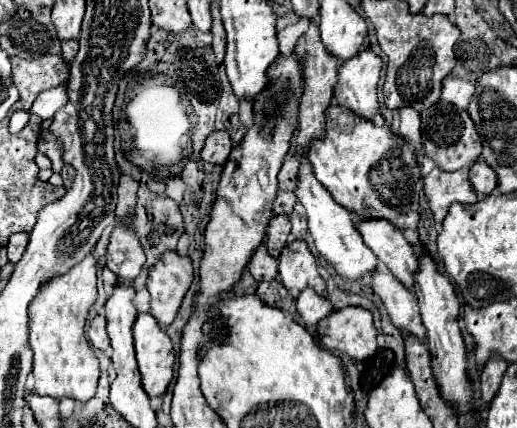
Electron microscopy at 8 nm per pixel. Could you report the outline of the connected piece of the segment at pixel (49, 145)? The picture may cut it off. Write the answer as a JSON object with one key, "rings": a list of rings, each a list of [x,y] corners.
{"rings":[[[49,128],[41,132],[41,138],[39,138],[39,150],[45,152],[45,154],[51,158],[51,162],[53,162],[51,170],[53,170],[53,172],[61,172],[61,168],[63,168],[63,160],[61,160],[63,150],[61,150],[61,146],[57,144],[55,136],[49,132]]]}

